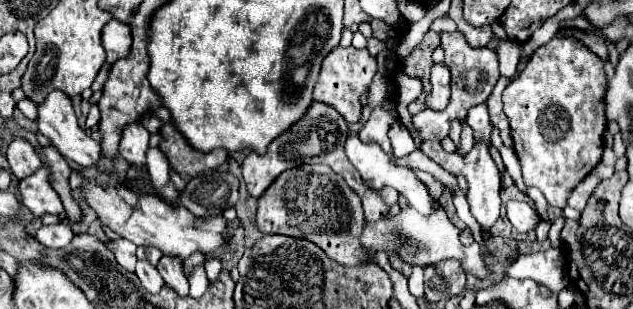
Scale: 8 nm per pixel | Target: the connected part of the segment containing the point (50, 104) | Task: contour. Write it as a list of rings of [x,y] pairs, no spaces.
[[[54,90],[48,94],[48,98],[38,106],[38,130],[50,140],[52,146],[56,146],[60,150],[62,156],[74,160],[76,164],[80,164],[82,168],[98,168],[100,172],[108,174],[108,176],[116,176],[118,174],[114,170],[104,170],[104,162],[102,162],[102,146],[100,142],[94,142],[84,130],[78,128],[78,120],[76,120],[76,114],[72,110],[72,100],[60,92],[60,90]]]

